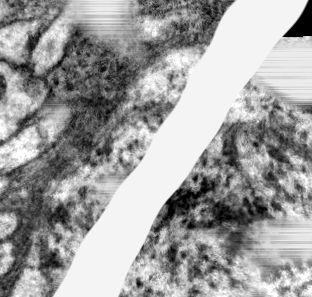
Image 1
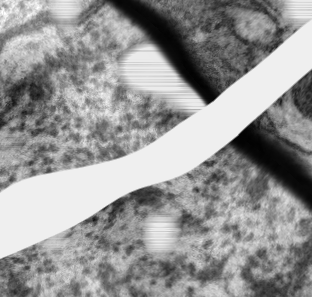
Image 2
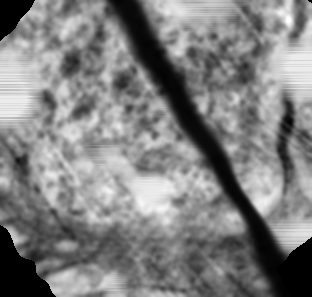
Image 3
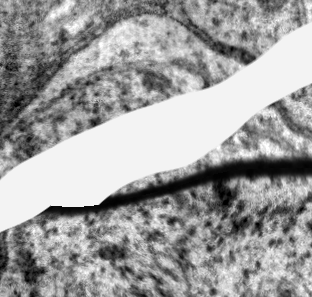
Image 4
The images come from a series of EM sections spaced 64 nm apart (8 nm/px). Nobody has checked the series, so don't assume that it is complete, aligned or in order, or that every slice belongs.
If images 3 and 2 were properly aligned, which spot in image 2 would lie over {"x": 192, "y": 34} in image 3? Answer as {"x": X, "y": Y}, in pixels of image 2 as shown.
{"x": 27, "y": 138}

